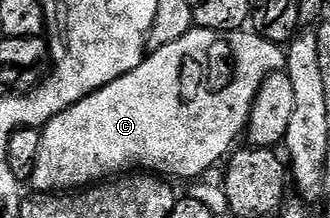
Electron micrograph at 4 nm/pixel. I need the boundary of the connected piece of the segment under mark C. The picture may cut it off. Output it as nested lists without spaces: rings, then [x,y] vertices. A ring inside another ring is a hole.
[[[194,26],[187,34],[183,34],[175,42],[171,42],[162,48],[154,48],[146,55],[145,61],[131,74],[123,74],[115,82],[103,86],[98,92],[89,95],[83,102],[68,108],[59,113],[42,129],[40,150],[36,158],[36,167],[30,178],[30,185],[34,191],[38,192],[69,192],[78,188],[86,187],[98,183],[118,174],[129,174],[134,170],[144,170],[149,174],[160,174],[165,178],[174,178],[173,176],[182,176],[189,180],[192,176],[201,176],[208,168],[213,168],[217,163],[224,161],[226,157],[234,151],[237,139],[242,139],[249,123],[249,115],[253,109],[257,95],[263,86],[265,79],[275,70],[273,64],[273,52],[275,45],[267,38],[258,36],[253,30],[242,30],[240,32],[216,32]]]

